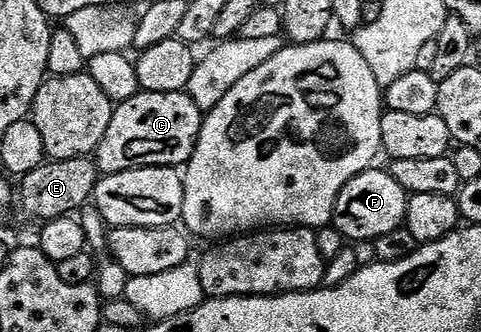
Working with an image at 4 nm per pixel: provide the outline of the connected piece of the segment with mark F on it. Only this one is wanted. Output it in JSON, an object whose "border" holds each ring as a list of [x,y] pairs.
{"border":[[[371,169],[362,171],[340,193],[334,206],[332,226],[348,241],[367,239],[373,241],[392,233],[406,222],[408,194],[390,175],[389,170]]]}

